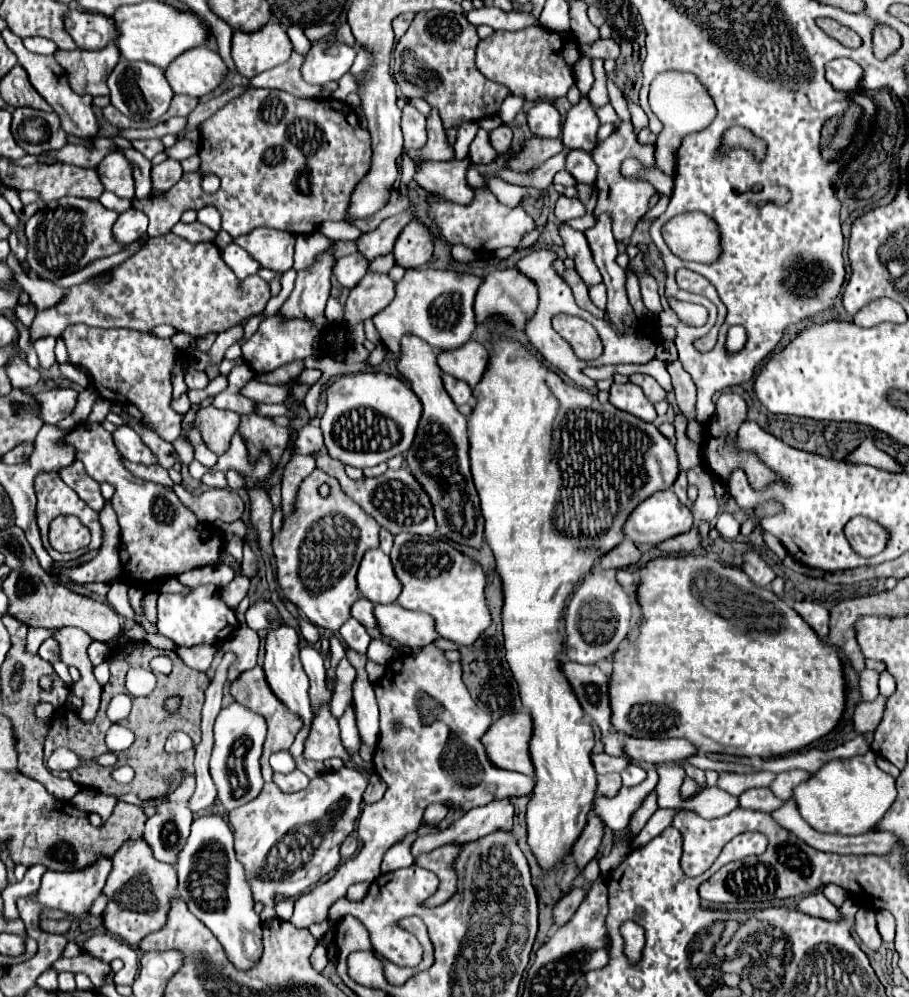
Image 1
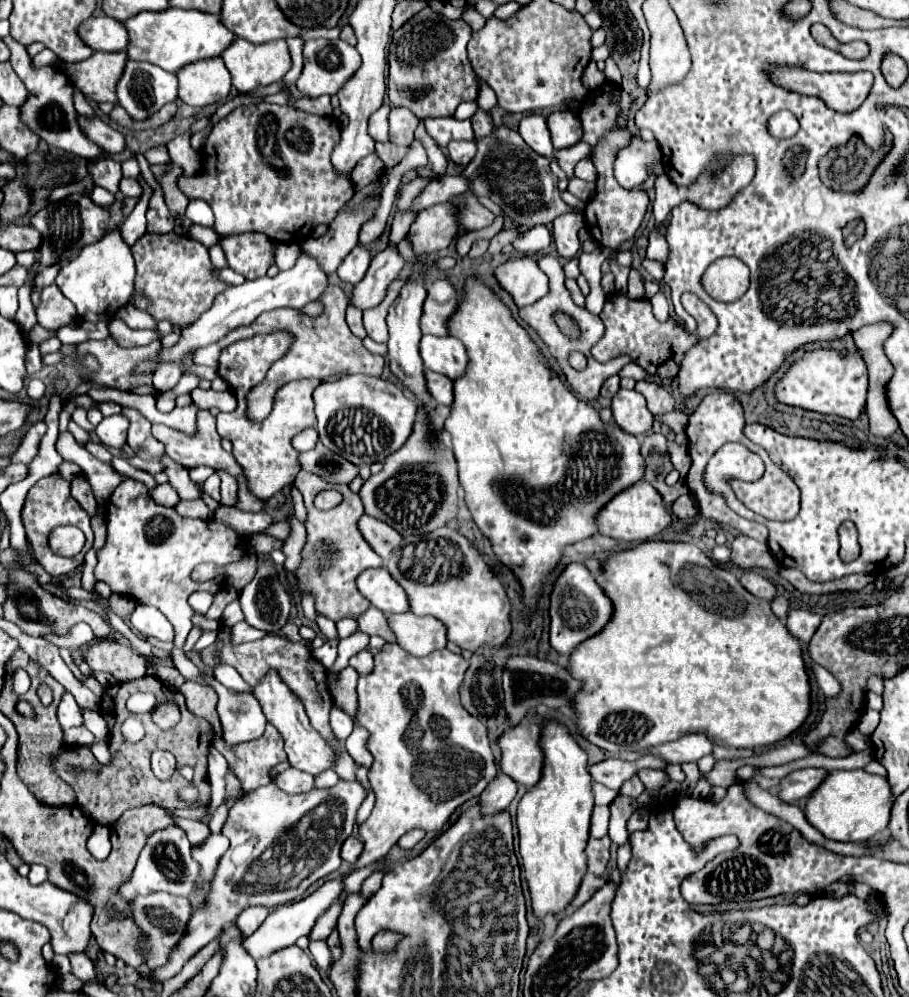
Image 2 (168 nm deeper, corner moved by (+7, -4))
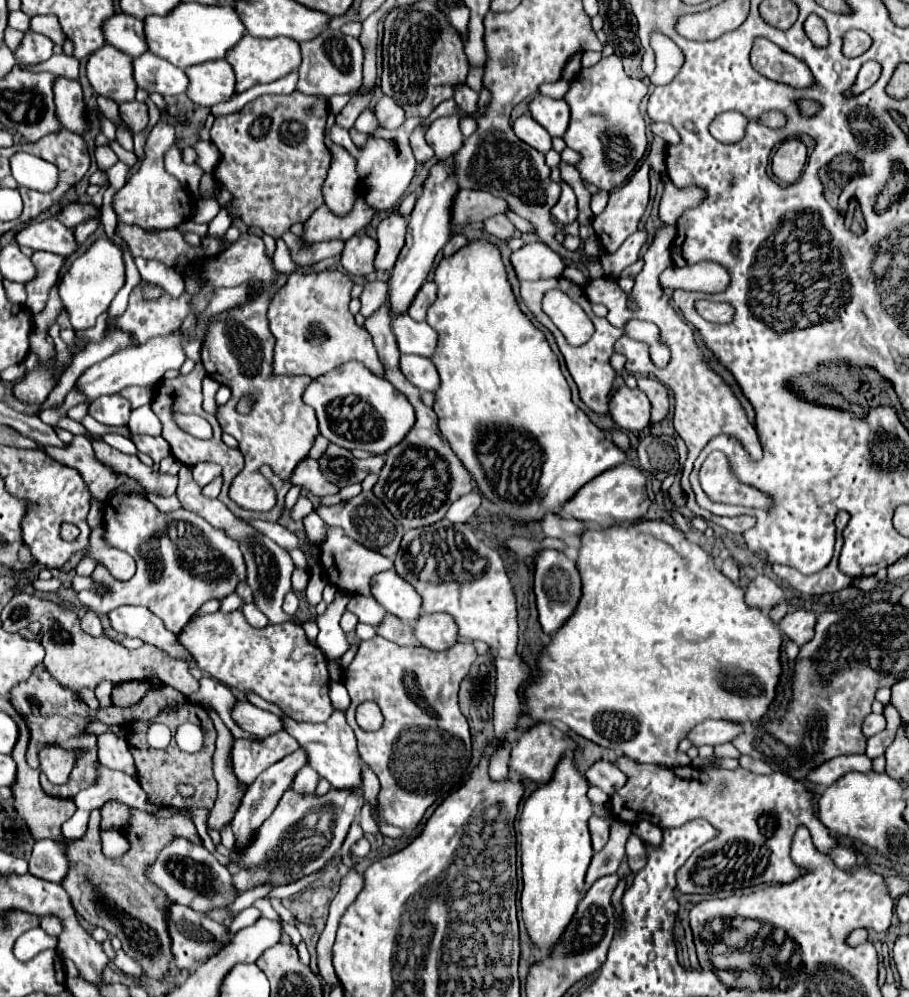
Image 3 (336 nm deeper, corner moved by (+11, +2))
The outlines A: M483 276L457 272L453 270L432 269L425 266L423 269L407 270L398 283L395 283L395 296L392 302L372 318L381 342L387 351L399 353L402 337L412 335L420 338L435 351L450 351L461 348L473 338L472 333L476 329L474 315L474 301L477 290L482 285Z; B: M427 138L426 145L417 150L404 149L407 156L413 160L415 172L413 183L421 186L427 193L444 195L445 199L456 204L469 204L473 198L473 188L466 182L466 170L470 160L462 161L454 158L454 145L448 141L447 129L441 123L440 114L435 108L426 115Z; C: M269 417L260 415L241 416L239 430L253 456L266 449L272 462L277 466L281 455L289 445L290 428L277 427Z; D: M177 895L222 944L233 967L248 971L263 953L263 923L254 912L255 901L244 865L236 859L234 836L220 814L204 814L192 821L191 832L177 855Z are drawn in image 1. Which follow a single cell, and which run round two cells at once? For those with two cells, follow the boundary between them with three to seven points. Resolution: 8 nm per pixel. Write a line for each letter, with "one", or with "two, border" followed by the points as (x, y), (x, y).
A: one
B: two, border (454, 158), (432, 160), (415, 157), (412, 159)
C: one
D: one

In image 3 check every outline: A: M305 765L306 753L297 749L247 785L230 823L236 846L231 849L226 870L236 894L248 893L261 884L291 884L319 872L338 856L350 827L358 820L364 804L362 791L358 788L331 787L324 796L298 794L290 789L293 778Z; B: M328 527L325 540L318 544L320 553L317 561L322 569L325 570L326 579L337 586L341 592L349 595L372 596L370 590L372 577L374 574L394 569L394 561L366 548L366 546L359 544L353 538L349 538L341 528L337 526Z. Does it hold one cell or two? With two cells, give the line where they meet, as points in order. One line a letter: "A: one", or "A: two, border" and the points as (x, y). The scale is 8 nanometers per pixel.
A: two, border (289, 789), (280, 796), (272, 812), (249, 837), (245, 845), (235, 846)
B: one

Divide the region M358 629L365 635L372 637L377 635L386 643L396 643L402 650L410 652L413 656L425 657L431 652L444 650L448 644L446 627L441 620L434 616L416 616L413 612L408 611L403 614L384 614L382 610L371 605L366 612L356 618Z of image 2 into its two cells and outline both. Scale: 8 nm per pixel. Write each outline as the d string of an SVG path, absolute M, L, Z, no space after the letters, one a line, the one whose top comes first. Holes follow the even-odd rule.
M371 605L366 612L356 618L356 621L358 629L364 632L365 635L370 637L377 635L386 640L386 643L396 643L396 636L389 627L386 614L375 608L375 606Z
M408 611L386 617L396 636L396 644L413 656L428 656L431 652L444 650L448 644L446 627L434 616L416 616Z

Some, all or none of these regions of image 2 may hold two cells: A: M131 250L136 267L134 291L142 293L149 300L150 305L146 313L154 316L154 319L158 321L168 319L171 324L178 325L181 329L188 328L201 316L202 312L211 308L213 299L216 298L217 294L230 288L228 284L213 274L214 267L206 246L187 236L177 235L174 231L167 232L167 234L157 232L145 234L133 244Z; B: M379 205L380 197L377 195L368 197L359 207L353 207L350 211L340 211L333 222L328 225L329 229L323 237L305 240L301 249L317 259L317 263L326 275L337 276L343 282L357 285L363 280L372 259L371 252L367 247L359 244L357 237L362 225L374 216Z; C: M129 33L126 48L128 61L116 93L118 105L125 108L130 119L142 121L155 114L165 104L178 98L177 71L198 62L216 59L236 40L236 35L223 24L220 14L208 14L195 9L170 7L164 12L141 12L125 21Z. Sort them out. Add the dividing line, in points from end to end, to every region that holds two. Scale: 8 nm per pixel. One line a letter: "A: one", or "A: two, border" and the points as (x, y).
A: one
B: two, border (358, 244), (343, 258), (334, 273), (335, 275)
C: two, border (128, 60), (149, 61), (159, 65), (166, 71), (175, 73)

